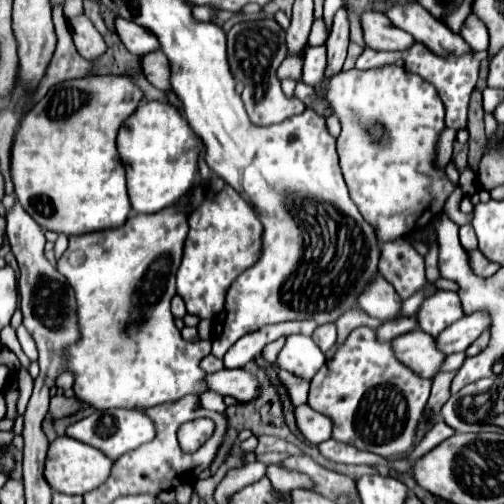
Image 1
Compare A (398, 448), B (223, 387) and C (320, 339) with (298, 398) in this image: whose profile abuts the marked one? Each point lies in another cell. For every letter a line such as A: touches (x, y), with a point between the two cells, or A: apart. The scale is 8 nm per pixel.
A: touches (308, 392)
B: apart
C: apart

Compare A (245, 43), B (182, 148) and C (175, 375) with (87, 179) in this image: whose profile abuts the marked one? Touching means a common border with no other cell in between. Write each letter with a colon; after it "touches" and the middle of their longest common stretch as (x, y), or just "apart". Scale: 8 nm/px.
A: apart
B: touches (119, 158)
C: touches (101, 229)

